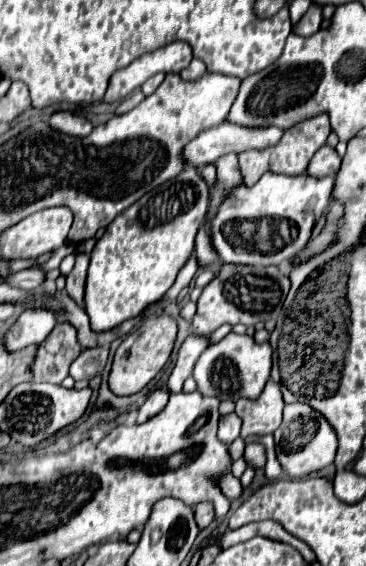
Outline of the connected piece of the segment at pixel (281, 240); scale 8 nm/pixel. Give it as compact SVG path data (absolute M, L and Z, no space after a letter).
M265 172L253 188L235 188L213 218L213 246L219 258L249 266L279 266L293 258L305 248L315 224L327 210L336 175L313 178L309 174L285 176Z

